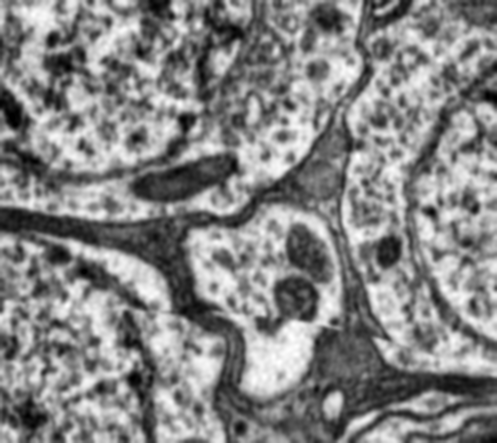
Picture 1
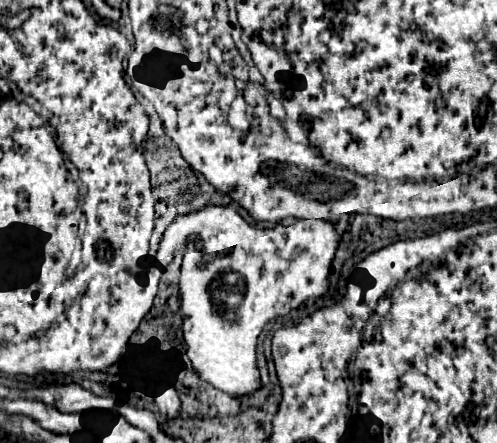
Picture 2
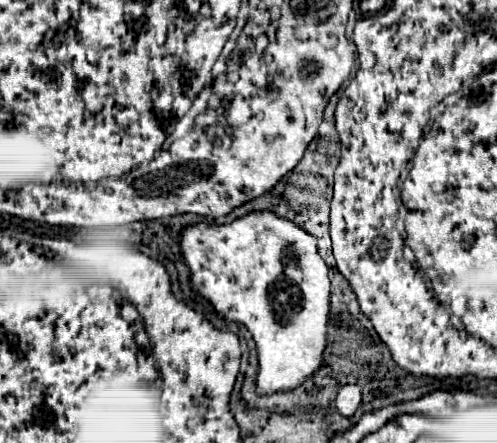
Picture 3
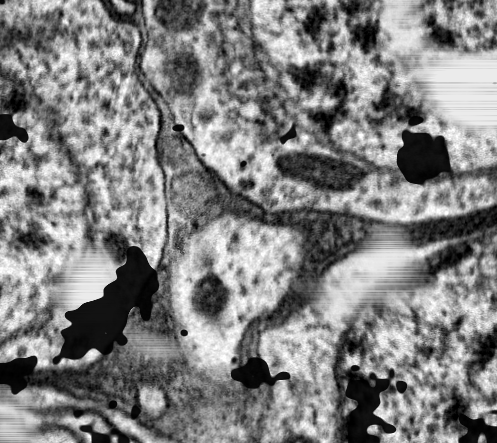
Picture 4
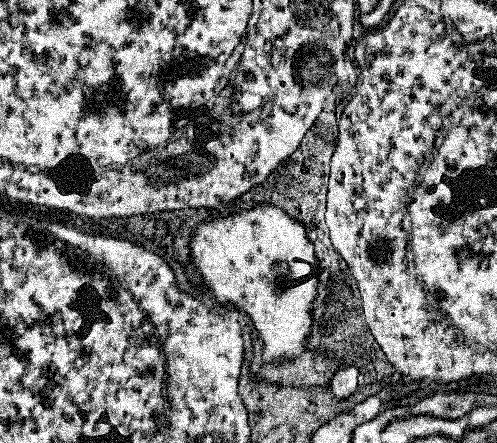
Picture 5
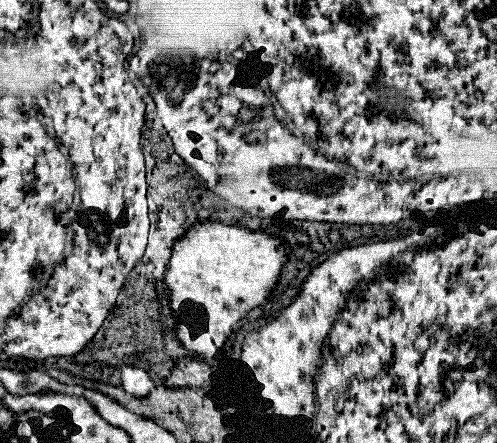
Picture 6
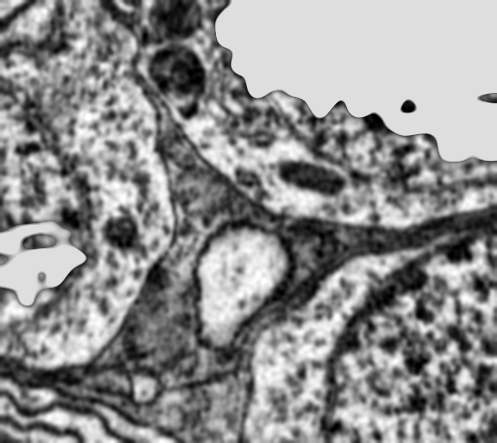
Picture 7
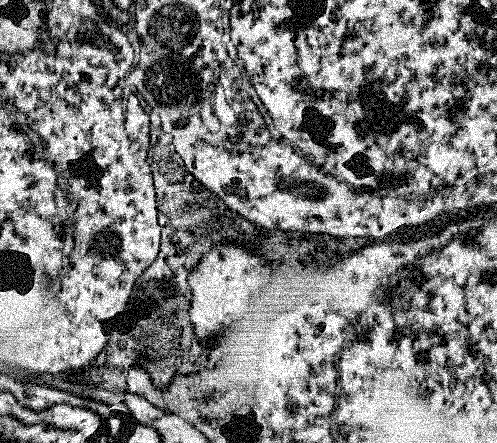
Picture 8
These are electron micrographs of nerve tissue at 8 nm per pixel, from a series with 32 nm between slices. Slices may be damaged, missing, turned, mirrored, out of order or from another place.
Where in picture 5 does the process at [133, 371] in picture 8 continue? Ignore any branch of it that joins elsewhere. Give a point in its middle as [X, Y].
[343, 381]

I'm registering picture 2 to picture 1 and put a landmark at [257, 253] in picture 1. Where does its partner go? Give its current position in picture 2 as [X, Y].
[265, 246]

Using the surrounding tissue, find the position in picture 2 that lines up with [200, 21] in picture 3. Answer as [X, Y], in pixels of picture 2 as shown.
[272, 32]

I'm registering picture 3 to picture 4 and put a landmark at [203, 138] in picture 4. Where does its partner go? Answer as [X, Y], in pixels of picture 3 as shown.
[294, 141]

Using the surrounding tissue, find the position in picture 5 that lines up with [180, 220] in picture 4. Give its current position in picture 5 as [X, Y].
[313, 201]

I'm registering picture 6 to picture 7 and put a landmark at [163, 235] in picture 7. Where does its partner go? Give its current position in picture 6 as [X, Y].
[137, 238]

